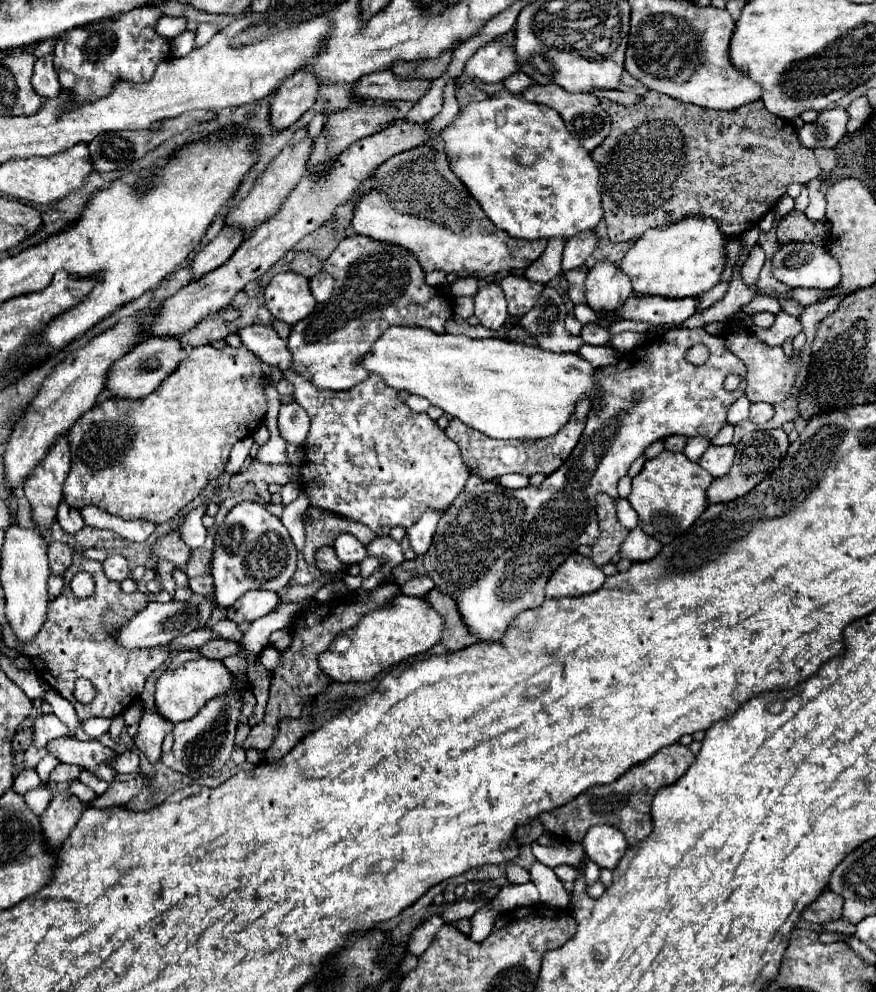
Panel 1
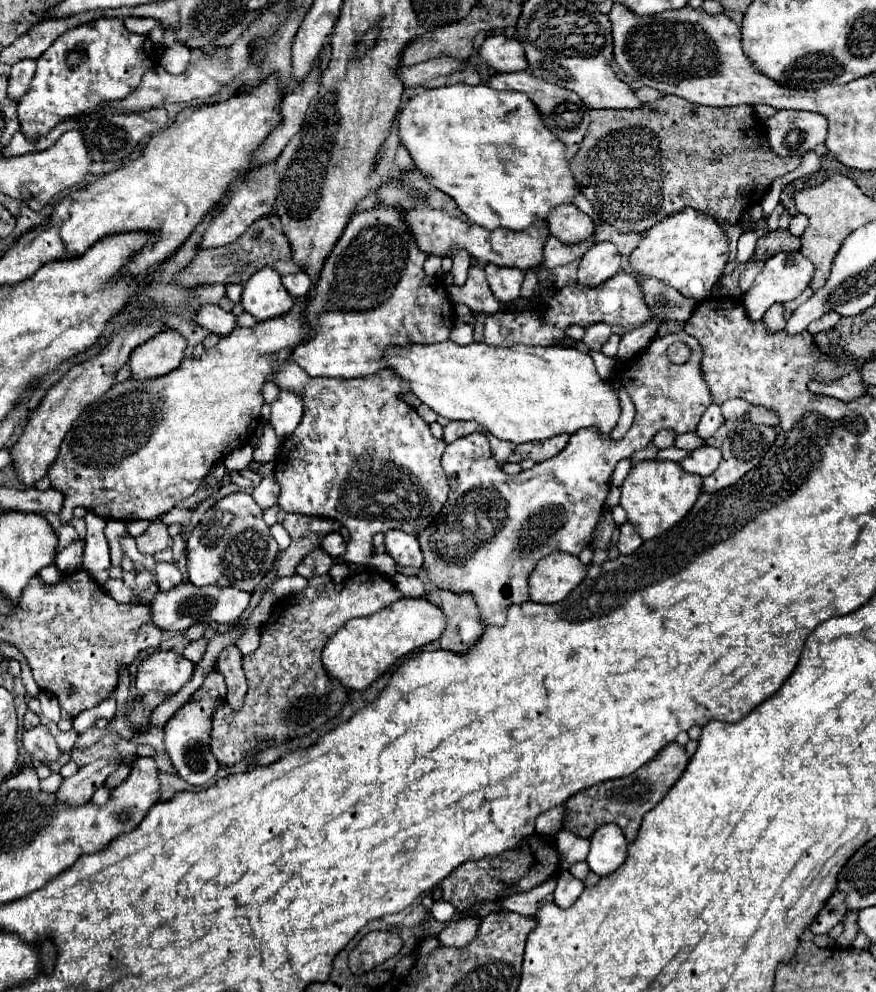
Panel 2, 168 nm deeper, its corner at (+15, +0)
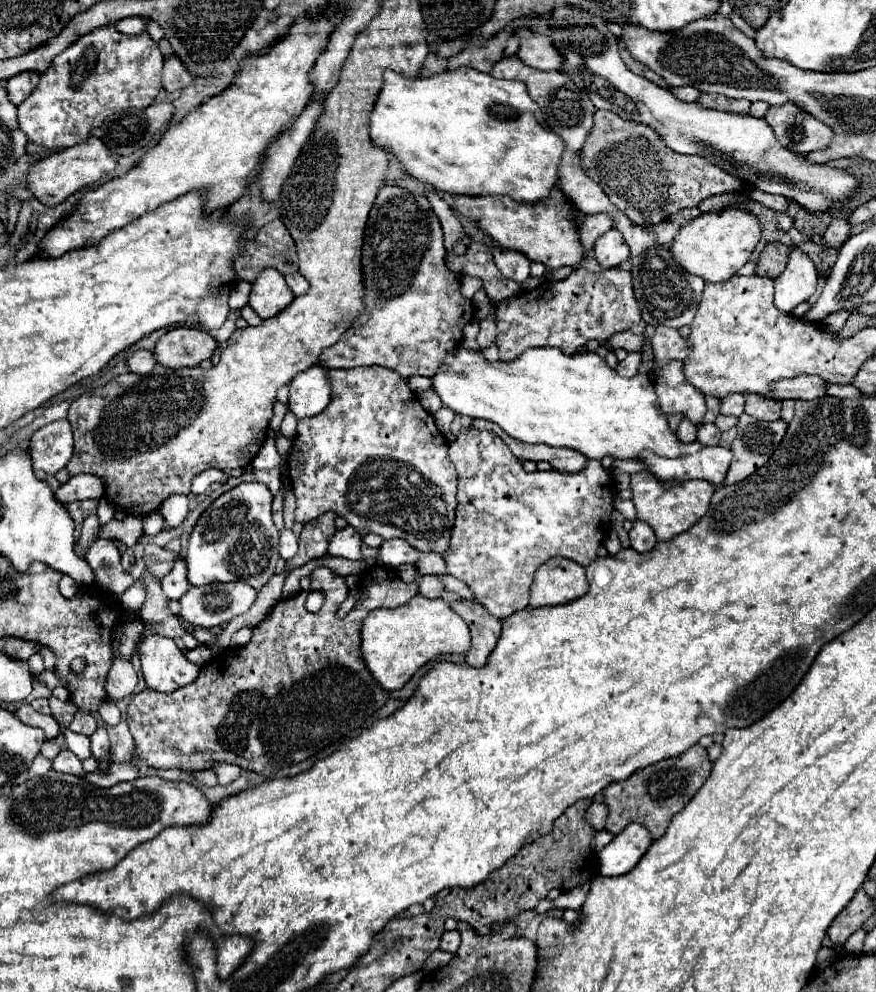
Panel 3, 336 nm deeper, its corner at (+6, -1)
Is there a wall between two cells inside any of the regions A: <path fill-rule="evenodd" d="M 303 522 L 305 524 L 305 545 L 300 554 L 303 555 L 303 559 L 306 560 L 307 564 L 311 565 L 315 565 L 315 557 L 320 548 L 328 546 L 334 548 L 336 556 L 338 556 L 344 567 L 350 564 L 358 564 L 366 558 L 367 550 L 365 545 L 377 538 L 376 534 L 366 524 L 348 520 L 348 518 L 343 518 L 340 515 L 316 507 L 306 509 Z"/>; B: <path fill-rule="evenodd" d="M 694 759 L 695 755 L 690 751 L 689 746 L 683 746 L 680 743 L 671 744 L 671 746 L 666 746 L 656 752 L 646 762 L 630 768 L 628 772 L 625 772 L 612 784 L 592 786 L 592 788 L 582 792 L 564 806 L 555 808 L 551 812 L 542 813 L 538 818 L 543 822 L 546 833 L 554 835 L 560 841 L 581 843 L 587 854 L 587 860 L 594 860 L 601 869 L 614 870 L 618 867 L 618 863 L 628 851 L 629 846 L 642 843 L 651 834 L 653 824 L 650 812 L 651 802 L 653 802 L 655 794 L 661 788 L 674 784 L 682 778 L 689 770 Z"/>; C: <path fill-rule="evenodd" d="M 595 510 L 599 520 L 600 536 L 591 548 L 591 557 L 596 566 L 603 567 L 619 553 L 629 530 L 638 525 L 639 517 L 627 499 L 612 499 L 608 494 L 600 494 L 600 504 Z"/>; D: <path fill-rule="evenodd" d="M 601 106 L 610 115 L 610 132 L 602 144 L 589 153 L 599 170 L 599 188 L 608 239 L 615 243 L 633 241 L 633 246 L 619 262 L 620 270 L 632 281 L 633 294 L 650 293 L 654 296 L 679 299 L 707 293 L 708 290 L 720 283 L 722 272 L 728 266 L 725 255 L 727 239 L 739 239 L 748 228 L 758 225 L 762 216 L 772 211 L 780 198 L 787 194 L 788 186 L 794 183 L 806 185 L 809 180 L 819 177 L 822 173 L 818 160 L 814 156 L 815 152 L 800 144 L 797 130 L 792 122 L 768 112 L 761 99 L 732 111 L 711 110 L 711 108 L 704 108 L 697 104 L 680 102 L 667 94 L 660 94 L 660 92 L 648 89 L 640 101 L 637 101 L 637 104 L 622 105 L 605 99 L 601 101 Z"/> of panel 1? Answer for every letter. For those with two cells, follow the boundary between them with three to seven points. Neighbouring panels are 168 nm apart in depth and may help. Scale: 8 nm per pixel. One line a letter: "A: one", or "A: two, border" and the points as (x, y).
A: two, border (364, 545), (353, 534), (344, 532), (335, 538), (333, 546)
B: two, border (581, 842), (585, 833), (594, 824), (610, 823), (623, 834), (624, 839), (629, 845)
C: two, border (615, 499), (616, 517), (629, 529)
D: two, border (727, 238), (709, 215), (688, 215), (674, 223), (647, 229), (633, 241)

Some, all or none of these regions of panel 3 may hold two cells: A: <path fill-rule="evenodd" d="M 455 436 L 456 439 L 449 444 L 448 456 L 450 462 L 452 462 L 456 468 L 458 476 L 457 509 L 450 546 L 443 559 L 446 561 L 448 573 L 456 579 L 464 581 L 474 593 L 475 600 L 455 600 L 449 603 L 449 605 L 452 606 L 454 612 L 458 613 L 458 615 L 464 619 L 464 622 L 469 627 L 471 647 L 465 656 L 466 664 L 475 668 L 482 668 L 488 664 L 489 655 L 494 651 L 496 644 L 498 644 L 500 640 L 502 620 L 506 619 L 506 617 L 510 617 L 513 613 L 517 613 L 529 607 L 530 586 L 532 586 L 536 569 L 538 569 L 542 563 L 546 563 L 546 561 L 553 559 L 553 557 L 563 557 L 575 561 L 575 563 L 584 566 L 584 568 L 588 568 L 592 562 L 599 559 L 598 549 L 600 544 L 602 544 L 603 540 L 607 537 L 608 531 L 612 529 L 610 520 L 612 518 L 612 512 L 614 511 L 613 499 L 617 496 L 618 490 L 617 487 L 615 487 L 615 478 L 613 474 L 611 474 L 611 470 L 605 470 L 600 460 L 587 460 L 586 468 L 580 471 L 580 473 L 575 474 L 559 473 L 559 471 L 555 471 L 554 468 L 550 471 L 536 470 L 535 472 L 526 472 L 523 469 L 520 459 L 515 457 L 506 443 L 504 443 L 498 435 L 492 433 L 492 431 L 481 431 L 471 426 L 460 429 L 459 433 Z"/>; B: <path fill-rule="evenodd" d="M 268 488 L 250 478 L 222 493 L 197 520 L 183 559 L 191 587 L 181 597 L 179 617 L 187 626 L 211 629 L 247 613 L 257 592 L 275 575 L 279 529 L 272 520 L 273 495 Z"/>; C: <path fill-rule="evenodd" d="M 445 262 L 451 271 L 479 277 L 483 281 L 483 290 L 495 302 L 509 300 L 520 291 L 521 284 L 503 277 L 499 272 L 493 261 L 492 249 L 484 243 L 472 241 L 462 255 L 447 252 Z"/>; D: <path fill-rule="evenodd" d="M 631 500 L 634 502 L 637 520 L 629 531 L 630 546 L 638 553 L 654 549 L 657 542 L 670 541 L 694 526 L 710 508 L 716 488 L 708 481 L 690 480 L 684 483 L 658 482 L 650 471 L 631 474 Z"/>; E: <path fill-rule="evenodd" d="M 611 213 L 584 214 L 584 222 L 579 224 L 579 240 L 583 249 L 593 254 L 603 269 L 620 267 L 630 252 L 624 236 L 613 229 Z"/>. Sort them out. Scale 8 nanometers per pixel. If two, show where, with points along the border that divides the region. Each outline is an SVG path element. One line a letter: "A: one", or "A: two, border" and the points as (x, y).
A: two, border (474, 600), (488, 611), (501, 620)
B: two, border (191, 586), (212, 582), (244, 580), (257, 591)
C: one
D: two, border (637, 520), (643, 520), (653, 530), (657, 541)
E: two, border (612, 228), (595, 241), (590, 252)

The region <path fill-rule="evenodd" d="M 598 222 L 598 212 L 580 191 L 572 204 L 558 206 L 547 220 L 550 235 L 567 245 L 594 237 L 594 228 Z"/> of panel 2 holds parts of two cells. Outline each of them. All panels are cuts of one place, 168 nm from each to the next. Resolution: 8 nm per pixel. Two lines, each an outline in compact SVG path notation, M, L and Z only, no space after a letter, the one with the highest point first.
M580 192L575 196L573 203L579 210L582 210L585 212L585 214L588 214L591 219L593 219L594 223L598 224L600 222L600 217L598 212L595 208L593 208L592 204L585 198L584 193Z
M575 204L561 205L554 209L547 220L550 235L560 242L572 245L594 237L593 219Z

